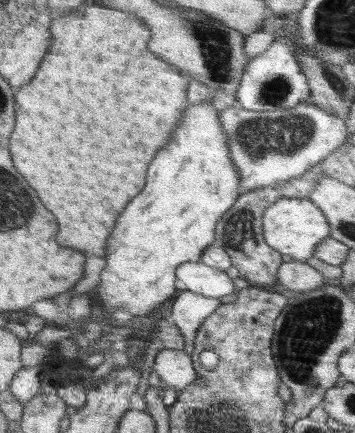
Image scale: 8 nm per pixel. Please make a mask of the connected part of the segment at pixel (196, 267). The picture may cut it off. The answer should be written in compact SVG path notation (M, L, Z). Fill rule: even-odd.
M198 262L184 263L178 268L176 288L195 292L205 298L218 298L234 293L232 279L217 268Z

